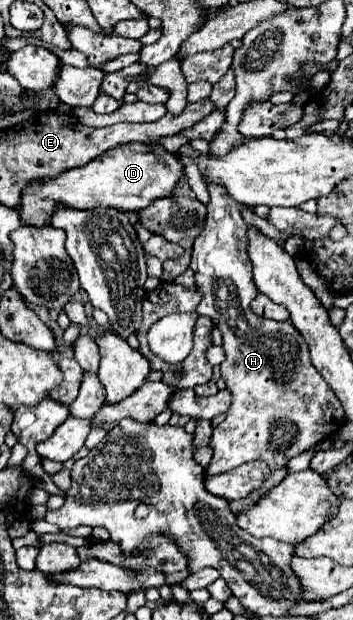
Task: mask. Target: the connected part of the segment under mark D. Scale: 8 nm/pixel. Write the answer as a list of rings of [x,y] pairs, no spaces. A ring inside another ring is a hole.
[[[136,143],[120,145],[116,149],[108,149],[100,157],[92,159],[88,165],[60,173],[60,177],[36,181],[36,183],[32,181],[22,191],[22,199],[16,209],[18,209],[22,225],[34,225],[34,227],[50,225],[50,217],[58,205],[64,205],[70,209],[98,209],[98,207],[108,209],[108,207],[114,207],[118,211],[138,211],[138,209],[148,207],[154,199],[170,195],[172,189],[176,187],[176,183],[182,179],[182,175],[184,175],[184,167],[180,165],[180,161],[174,159],[172,153],[164,151],[164,147],[162,149],[148,149],[148,145],[136,145]]]

